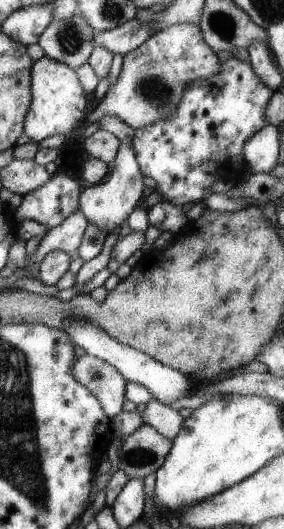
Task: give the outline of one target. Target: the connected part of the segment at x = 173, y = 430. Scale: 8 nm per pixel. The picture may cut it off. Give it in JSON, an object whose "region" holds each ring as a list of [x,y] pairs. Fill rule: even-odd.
{"region":[[[151,399],[140,414],[146,425],[152,425],[166,438],[173,439],[180,432],[184,417],[170,405]]]}

